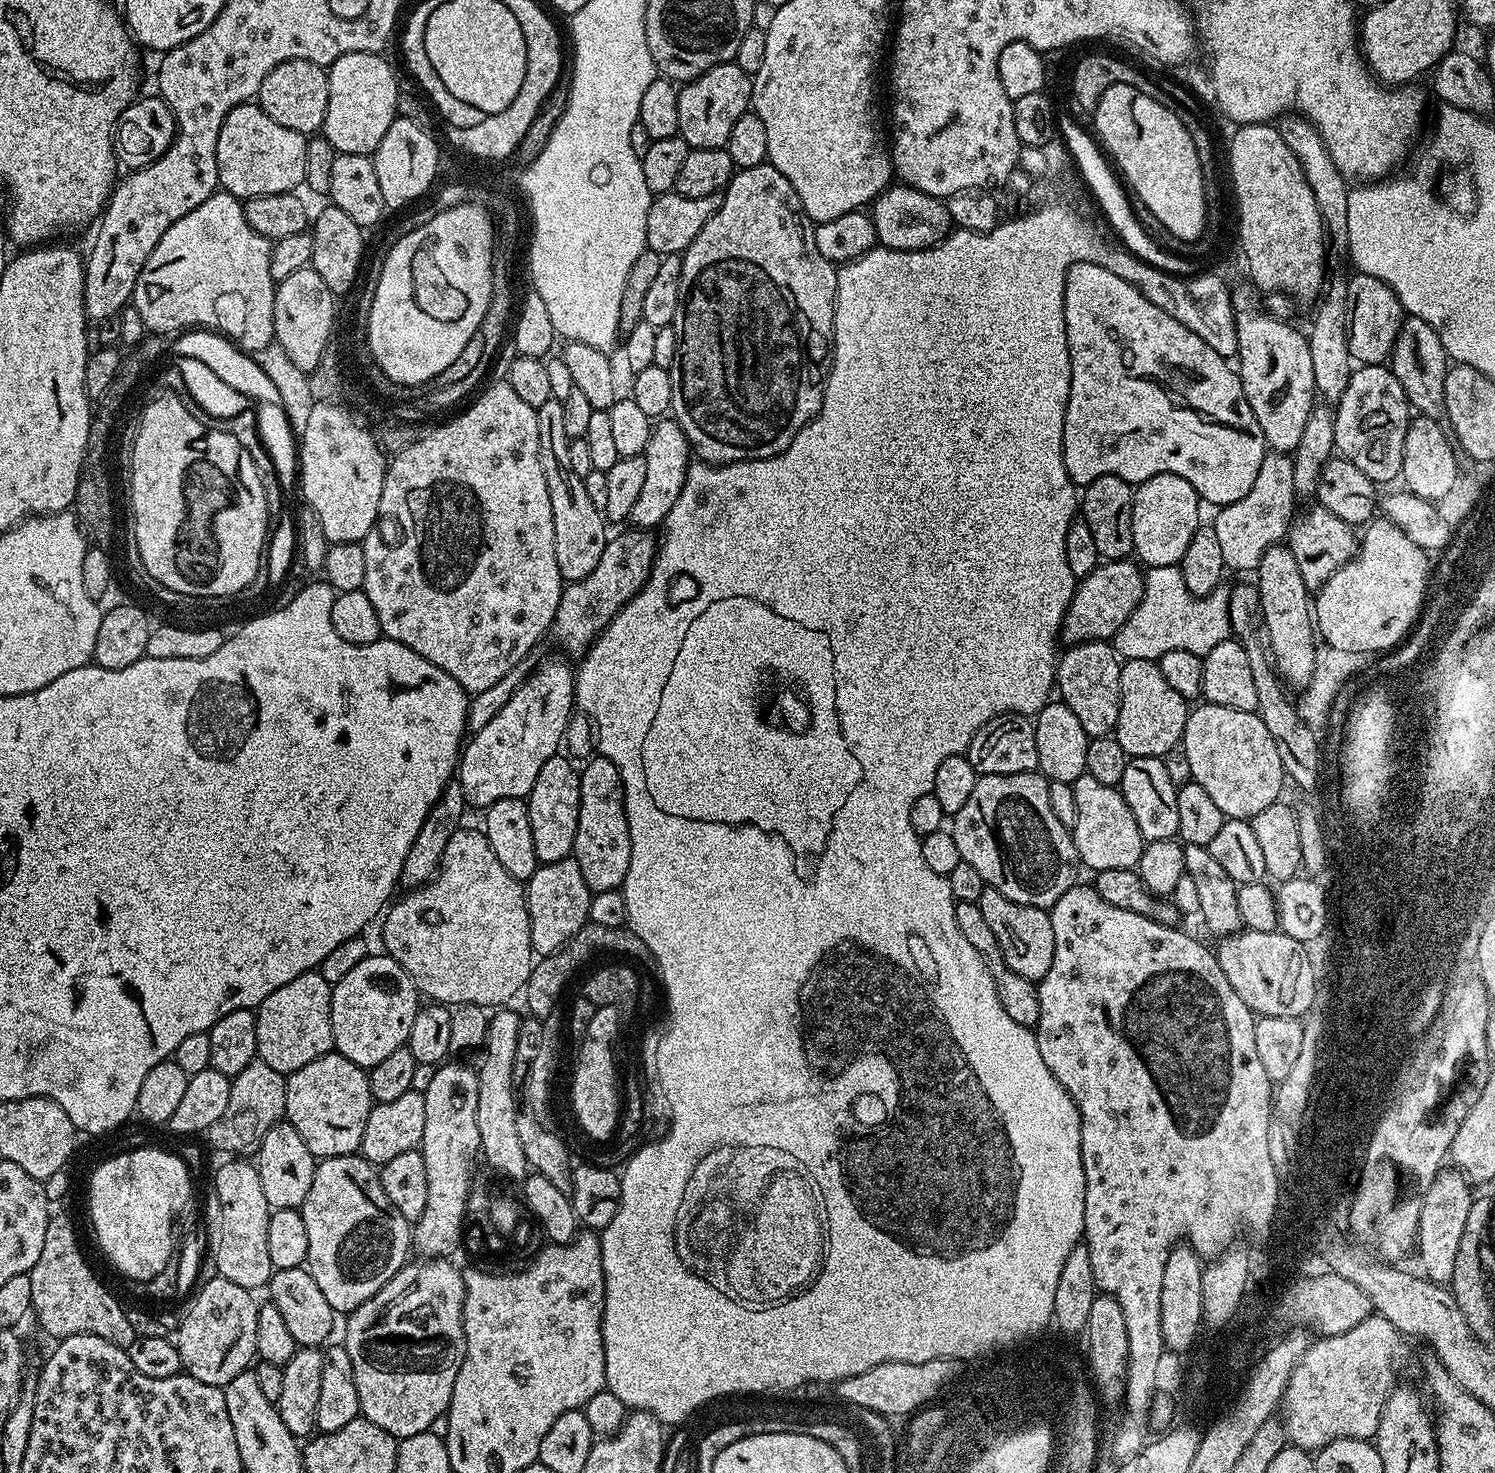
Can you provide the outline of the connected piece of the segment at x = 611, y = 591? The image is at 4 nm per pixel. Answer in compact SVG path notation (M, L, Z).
M631 530L621 536L613 535L598 558L598 566L586 574L586 578L565 583L564 593L558 602L554 636L564 652L575 658L583 657L592 647L603 628L610 623L626 602L630 602L644 589L648 575L652 572L652 562L658 551L657 541L652 541L647 531Z

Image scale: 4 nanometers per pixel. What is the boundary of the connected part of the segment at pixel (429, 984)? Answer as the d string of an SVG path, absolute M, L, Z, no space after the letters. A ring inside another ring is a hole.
M461 830L452 835L450 842L446 842L444 859L434 882L405 891L403 895L383 913L383 951L404 967L429 1001L445 1006L504 1006L507 1000L521 995L534 963L526 888L521 881L506 874L502 862L498 862L494 850L490 850L490 842L483 831Z

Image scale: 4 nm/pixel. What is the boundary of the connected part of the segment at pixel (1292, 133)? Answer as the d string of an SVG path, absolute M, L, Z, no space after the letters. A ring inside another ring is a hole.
M1288 114L1279 121L1282 142L1290 146L1294 158L1302 166L1302 174L1306 174L1306 182L1310 182L1310 190L1314 190L1314 202L1318 202L1318 214L1322 214L1324 231L1327 243L1330 245L1330 252L1336 256L1344 256L1348 251L1348 231L1346 230L1346 202L1350 191L1349 181L1336 166L1334 160L1326 150L1318 130L1313 127L1310 121L1299 114Z

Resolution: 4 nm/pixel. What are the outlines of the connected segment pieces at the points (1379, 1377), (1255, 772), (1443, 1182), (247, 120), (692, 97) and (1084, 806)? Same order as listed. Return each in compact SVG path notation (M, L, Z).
M1373 1314L1358 1322L1358 1326L1354 1326L1352 1330L1346 1330L1346 1334L1313 1339L1300 1355L1300 1360L1290 1374L1288 1385L1284 1388L1282 1423L1285 1437L1295 1447L1304 1448L1308 1453L1342 1438L1371 1441L1378 1430L1386 1398L1392 1393L1398 1380L1395 1360L1404 1352L1400 1336L1402 1337L1401 1329L1395 1324L1391 1324L1386 1317Z
M1207 702L1197 703L1195 707L1189 711L1182 737L1192 780L1214 798L1218 810L1227 819L1251 821L1266 806L1281 799L1280 791L1286 785L1286 773L1276 757L1274 738L1270 738L1270 730L1264 728L1256 712L1239 712L1237 708Z
M1448 1166L1437 1173L1422 1198L1422 1210L1418 1218L1415 1247L1420 1248L1420 1264L1423 1275L1433 1284L1448 1286L1454 1274L1454 1258L1458 1255L1458 1242L1462 1240L1462 1230L1474 1195L1473 1185L1467 1176L1455 1167Z
M249 102L234 106L234 110L226 114L226 122L222 122L222 130L218 134L216 153L218 154L219 187L241 201L266 194L296 192L305 183L308 141L309 137L305 133L290 130L287 126L274 122L274 118L270 118L270 114L263 112L259 103Z
M734 62L730 64L719 64L706 74L702 74L696 80L689 80L678 91L678 134L684 139L689 149L693 148L722 148L727 145L730 138L730 130L734 130L738 118L749 111L752 102L752 76L737 66Z
M1087 774L1073 780L1071 785L1074 790L1074 806L1078 808L1078 822L1074 822L1070 830L1077 861L1083 867L1085 864L1092 868L1093 873L1136 868L1146 841L1142 838L1138 822L1134 822L1134 814L1130 814L1130 806L1126 806L1126 798L1120 793L1119 787L1106 786L1106 782L1098 782L1098 778Z

